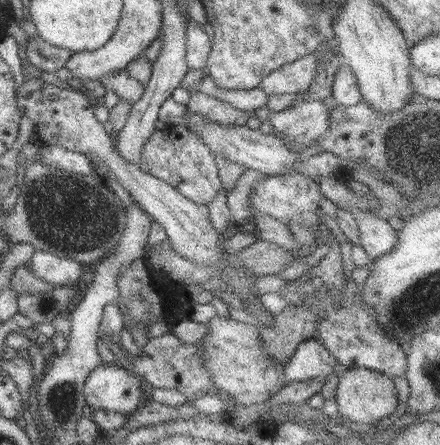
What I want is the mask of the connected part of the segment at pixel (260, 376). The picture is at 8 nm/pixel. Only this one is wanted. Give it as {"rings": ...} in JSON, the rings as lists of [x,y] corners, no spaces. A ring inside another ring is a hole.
{"rings":[[[217,315],[206,325],[207,337],[203,339],[205,366],[209,369],[213,382],[220,390],[224,390],[237,406],[262,403],[285,386],[285,367],[283,363],[274,361],[268,355],[265,341],[254,324]]]}

